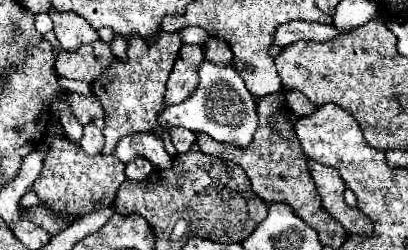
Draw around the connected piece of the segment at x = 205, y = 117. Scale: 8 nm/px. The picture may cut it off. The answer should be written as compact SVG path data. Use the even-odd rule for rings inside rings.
M208 60L200 64L200 84L190 94L188 100L176 106L168 106L160 112L160 126L184 126L188 130L206 132L218 142L226 142L232 146L248 148L254 138L254 130L258 130L258 116L256 116L256 100L248 92L244 80L232 66L216 66Z

